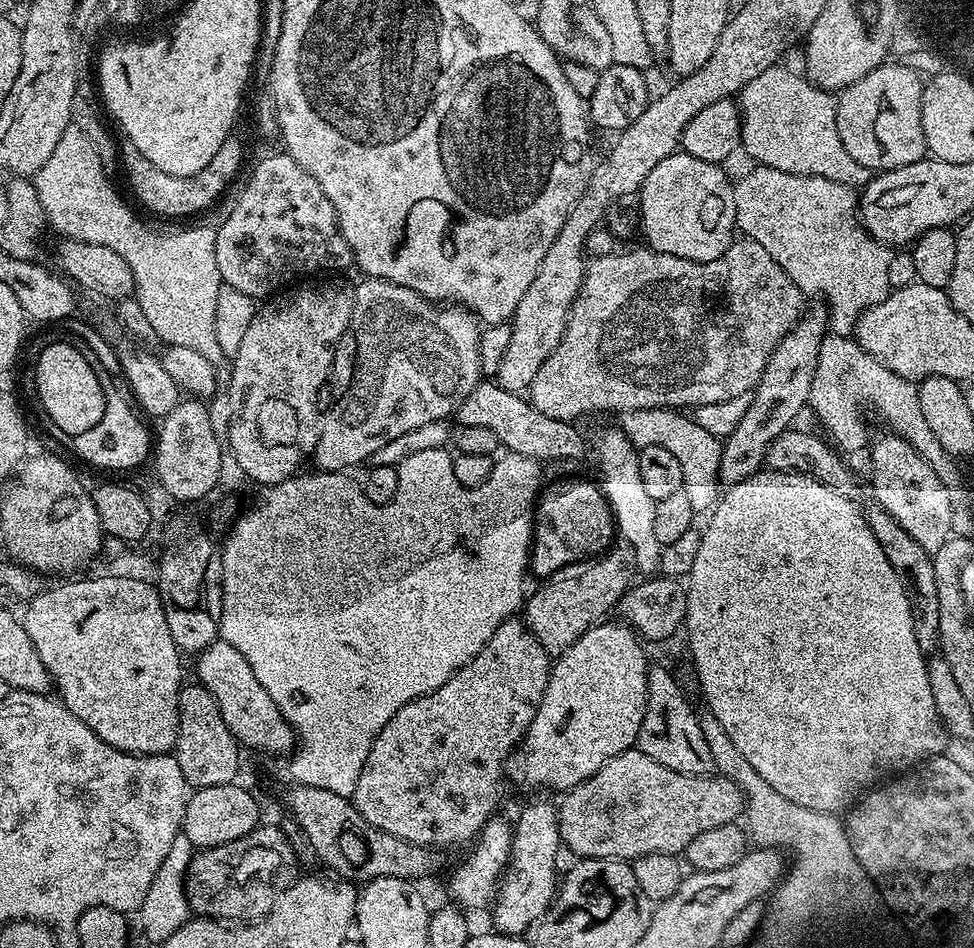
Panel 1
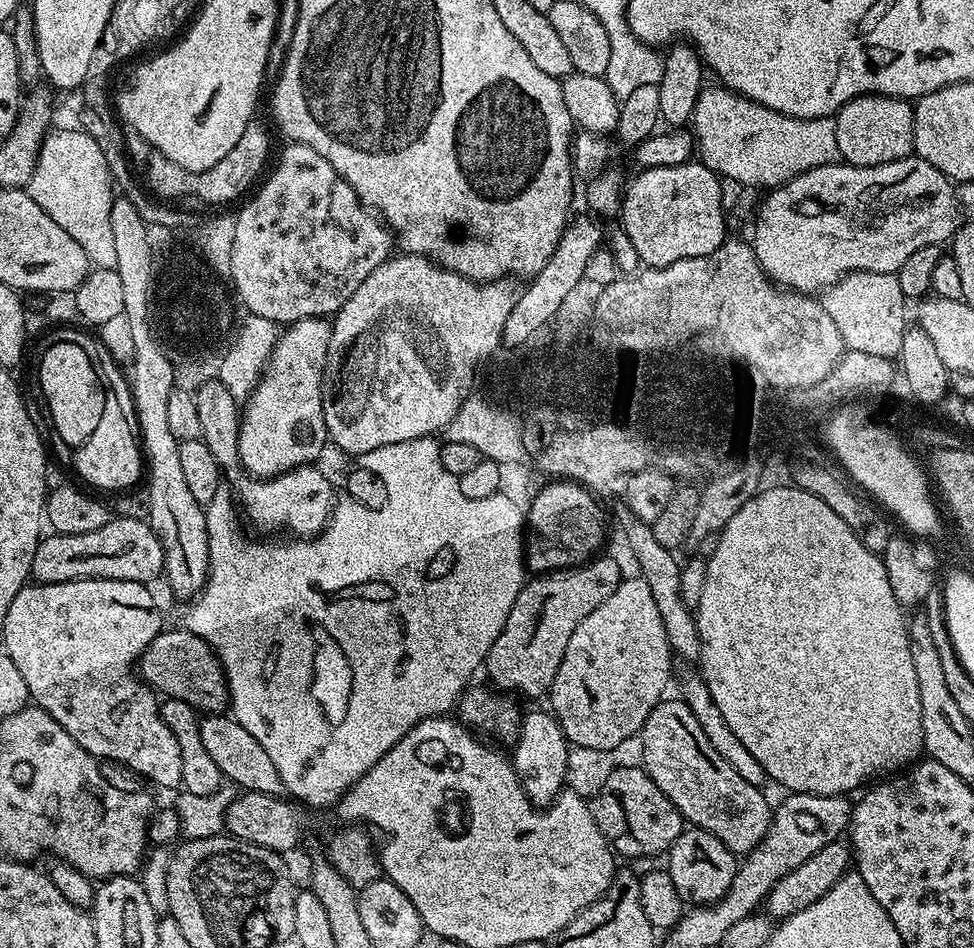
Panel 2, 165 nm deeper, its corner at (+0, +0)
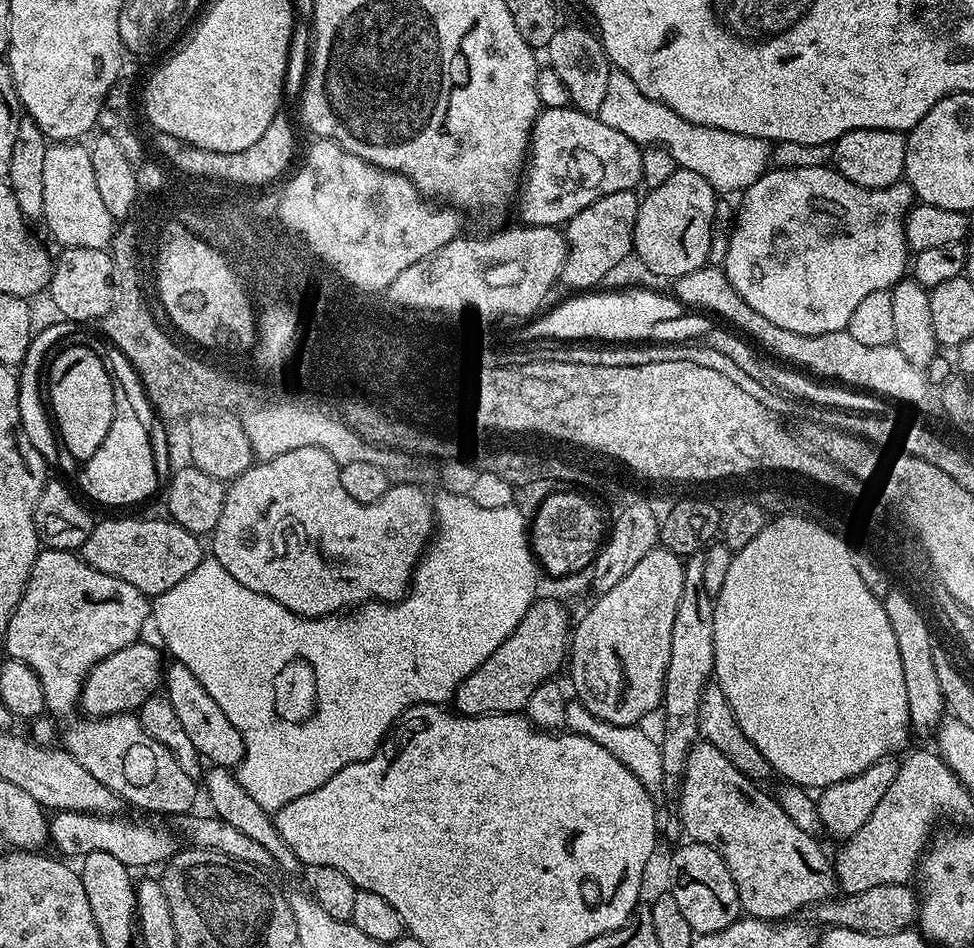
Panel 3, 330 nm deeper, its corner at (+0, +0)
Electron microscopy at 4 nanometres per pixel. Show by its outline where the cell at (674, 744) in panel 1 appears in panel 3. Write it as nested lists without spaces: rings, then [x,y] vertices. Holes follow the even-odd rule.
[[[700,742],[693,747],[691,754],[688,755],[688,761],[684,764],[684,778],[680,782],[678,795],[680,795],[680,824],[684,827],[684,832],[689,841],[705,844],[714,850],[718,850],[718,854],[726,862],[726,866],[730,870],[730,874],[734,878],[734,886],[738,890],[738,898],[740,899],[741,909],[749,916],[755,916],[758,920],[786,920],[792,918],[798,909],[807,904],[818,903],[831,897],[837,891],[838,881],[836,878],[836,870],[830,856],[824,853],[824,848],[819,843],[817,837],[798,830],[798,826],[794,826],[794,822],[790,822],[790,814],[786,814],[786,810],[782,810],[782,806],[771,795],[768,796],[763,792],[763,787],[757,786],[747,776],[738,771],[734,765],[720,750],[716,750],[714,746],[705,742]]]

